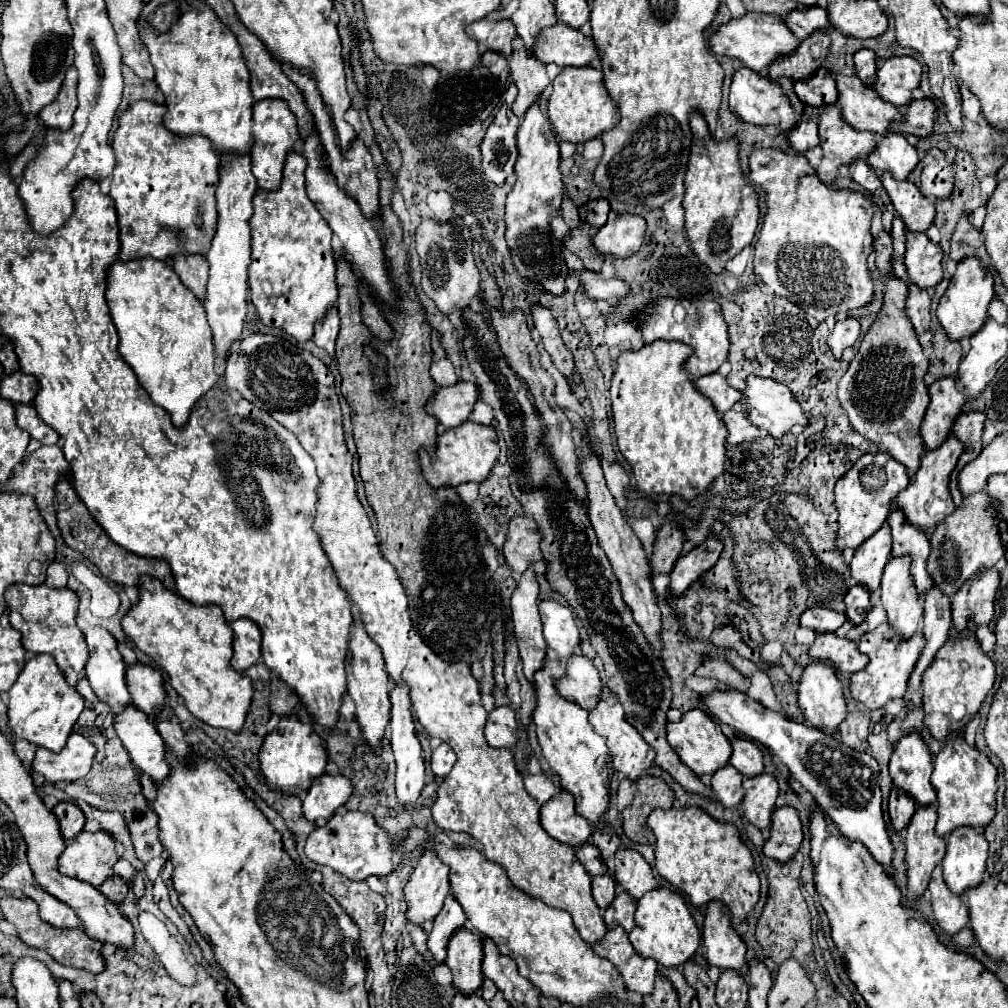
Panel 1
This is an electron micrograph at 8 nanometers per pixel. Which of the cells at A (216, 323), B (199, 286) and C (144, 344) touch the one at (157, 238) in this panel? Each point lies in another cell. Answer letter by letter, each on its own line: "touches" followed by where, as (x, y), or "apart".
A: touches (214, 232)
B: touches (186, 254)
C: touches (142, 257)

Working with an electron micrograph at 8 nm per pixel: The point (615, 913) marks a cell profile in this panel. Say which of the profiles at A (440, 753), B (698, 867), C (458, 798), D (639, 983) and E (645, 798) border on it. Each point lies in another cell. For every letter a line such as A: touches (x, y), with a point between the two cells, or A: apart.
A: apart
B: apart
C: touches (604, 919)
D: touches (621, 927)
E: apart

